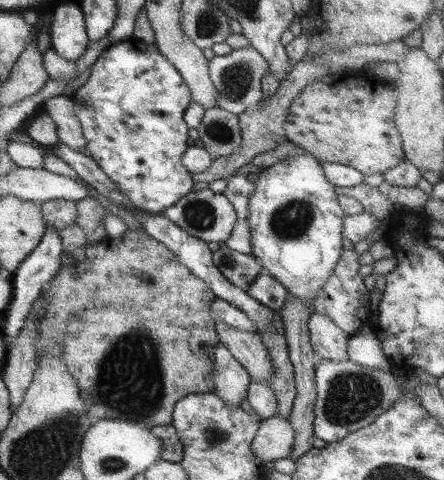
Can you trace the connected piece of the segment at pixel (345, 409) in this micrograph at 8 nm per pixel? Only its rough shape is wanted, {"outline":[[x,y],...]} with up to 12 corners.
{"outline":[[315,368],[314,438],[334,443],[401,396],[390,371]]}

